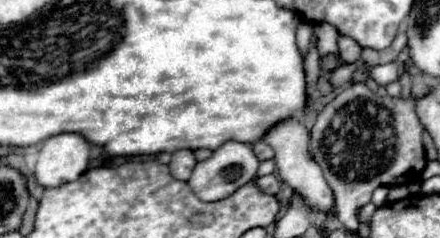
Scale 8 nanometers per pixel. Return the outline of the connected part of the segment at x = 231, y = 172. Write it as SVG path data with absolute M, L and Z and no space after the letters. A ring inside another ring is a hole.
M225 142L221 148L217 148L211 154L211 158L207 158L203 162L197 162L197 166L193 170L193 182L189 180L189 186L203 202L223 200L229 194L233 194L239 186L255 180L257 178L257 168L259 168L259 160L253 154L253 148L249 144Z

